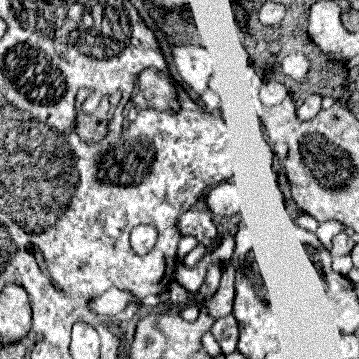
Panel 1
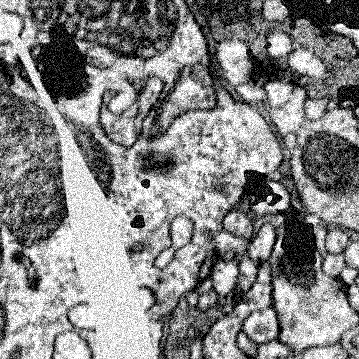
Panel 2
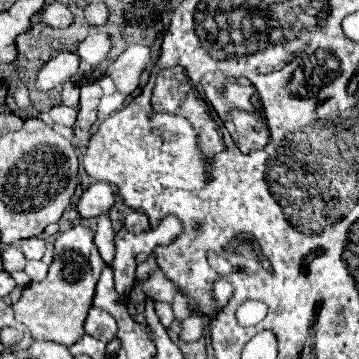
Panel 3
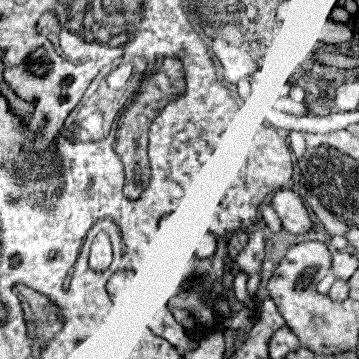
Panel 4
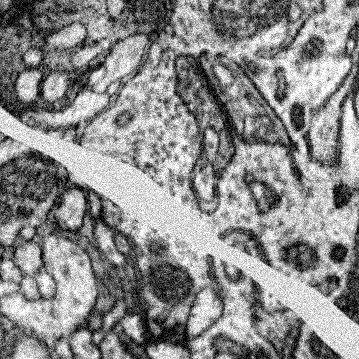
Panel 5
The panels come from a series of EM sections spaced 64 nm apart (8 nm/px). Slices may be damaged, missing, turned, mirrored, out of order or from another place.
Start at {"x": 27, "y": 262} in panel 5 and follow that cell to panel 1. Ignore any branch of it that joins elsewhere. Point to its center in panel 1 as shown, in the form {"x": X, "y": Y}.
{"x": 344, "y": 243}

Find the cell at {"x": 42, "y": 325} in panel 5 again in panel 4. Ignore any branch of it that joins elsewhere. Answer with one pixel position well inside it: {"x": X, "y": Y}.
{"x": 329, "y": 329}

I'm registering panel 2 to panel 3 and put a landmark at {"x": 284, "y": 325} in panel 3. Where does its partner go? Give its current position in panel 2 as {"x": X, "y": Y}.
{"x": 50, "y": 330}

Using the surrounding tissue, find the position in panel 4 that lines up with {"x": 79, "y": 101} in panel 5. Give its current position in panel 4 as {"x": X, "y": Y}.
{"x": 297, "y": 114}

